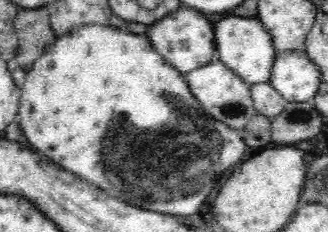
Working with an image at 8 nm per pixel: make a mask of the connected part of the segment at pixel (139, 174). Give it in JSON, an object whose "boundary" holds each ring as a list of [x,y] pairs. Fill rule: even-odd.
{"boundary":[[[90,24],[80,26],[76,30],[64,36],[59,36],[54,44],[48,45],[44,55],[41,55],[27,72],[24,83],[19,86],[21,99],[19,103],[19,129],[21,135],[27,139],[27,146],[33,147],[43,154],[46,153],[52,159],[54,165],[72,171],[76,176],[80,175],[88,183],[100,187],[108,195],[122,199],[130,203],[132,207],[142,207],[146,211],[160,211],[164,215],[192,215],[198,213],[198,209],[204,205],[216,183],[222,179],[222,175],[232,167],[240,165],[246,159],[245,141],[241,131],[218,121],[202,107],[202,104],[194,97],[188,87],[188,82],[182,72],[166,62],[162,55],[156,52],[152,42],[143,33],[126,33],[114,27]]]}

